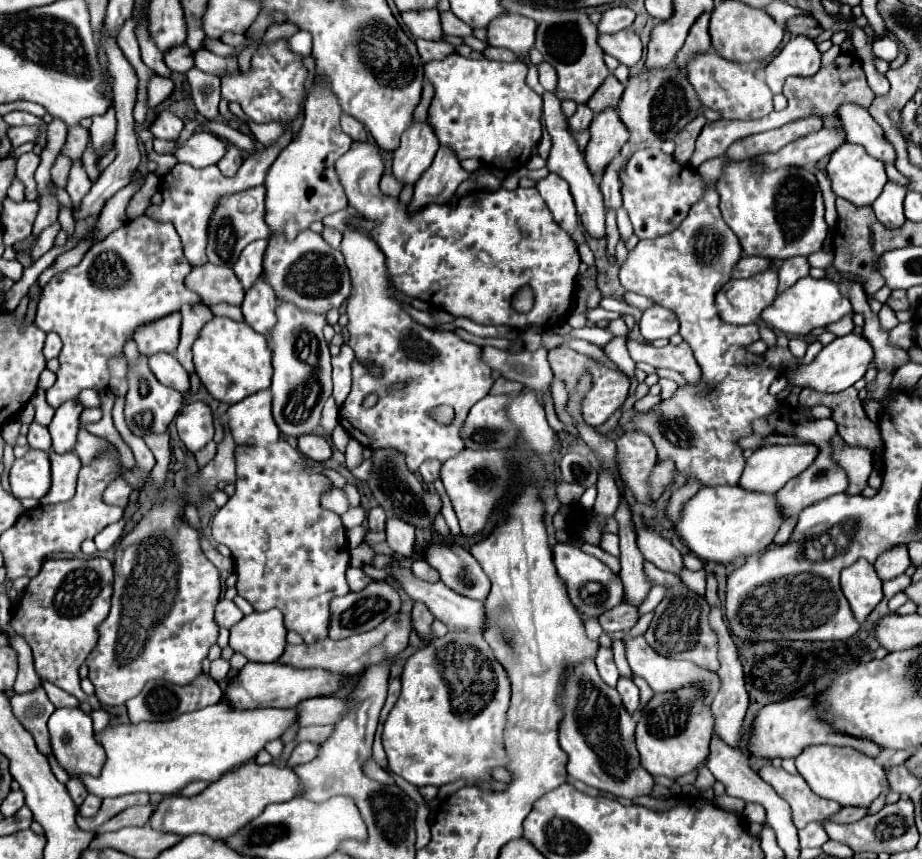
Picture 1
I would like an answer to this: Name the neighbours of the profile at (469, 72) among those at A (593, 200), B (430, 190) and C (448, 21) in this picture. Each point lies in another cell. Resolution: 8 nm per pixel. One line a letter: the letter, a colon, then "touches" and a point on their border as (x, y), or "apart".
A: touches (541, 112)
B: touches (453, 149)
C: apart

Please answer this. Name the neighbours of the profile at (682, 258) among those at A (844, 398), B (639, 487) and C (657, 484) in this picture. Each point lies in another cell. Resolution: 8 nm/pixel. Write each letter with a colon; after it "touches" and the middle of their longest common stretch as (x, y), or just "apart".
A: apart
B: touches (651, 440)
C: touches (673, 463)

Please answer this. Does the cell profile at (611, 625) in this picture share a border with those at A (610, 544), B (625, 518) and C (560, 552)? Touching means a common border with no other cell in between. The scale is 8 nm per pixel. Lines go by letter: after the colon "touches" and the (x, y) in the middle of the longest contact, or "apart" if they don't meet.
A: apart
B: touches (631, 603)
C: touches (611, 609)

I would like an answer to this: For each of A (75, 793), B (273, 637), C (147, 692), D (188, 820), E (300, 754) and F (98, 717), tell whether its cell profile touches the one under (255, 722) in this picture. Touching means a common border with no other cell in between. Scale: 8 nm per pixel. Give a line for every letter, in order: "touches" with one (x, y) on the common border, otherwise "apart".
A: touches (82, 784)
B: apart
C: touches (175, 716)
D: touches (231, 770)
E: apart
F: touches (104, 727)

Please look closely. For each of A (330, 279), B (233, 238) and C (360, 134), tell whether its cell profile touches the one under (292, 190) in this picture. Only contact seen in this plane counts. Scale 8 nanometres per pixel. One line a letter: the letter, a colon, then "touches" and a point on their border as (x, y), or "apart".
A: touches (291, 238)
B: touches (264, 211)
C: touches (343, 130)

